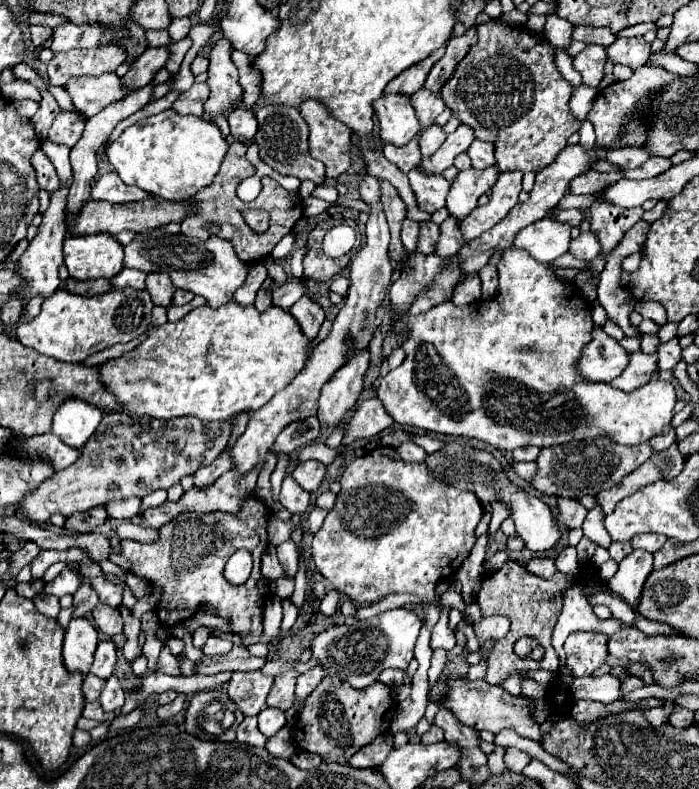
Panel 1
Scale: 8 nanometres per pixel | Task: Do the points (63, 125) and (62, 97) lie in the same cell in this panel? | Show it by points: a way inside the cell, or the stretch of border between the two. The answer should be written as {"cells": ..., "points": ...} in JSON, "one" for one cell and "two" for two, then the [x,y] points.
{"cells":"two","points":[[61,110],[65,110],[66,112],[78,113],[79,117],[85,123]]}

